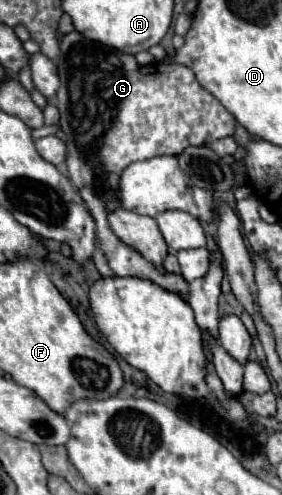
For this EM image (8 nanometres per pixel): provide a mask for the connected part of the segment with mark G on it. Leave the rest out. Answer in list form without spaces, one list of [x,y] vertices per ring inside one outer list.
[[[79,32],[65,34],[61,40],[61,58],[59,58],[59,78],[61,88],[57,92],[57,108],[61,112],[61,128],[67,134],[67,170],[69,178],[75,188],[81,192],[81,198],[89,206],[95,222],[97,222],[97,236],[101,240],[103,252],[109,258],[109,266],[117,276],[141,276],[151,278],[155,284],[163,286],[165,290],[177,292],[183,300],[187,300],[187,282],[179,274],[161,274],[157,268],[145,260],[139,252],[123,244],[109,228],[107,212],[119,208],[117,200],[117,184],[123,168],[135,160],[147,160],[153,154],[163,156],[177,156],[187,146],[201,146],[213,140],[233,136],[235,132],[235,118],[225,112],[219,100],[213,94],[203,90],[193,76],[193,72],[177,62],[155,62],[149,66],[139,66],[135,56],[121,54],[115,48],[103,46],[99,42],[83,38]]]

